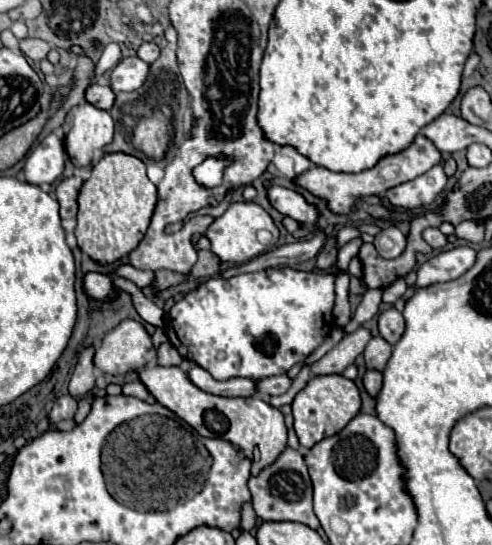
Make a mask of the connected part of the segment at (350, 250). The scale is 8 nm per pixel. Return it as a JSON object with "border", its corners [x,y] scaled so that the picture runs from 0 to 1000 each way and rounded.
{"border":[[[724,437],[691,455],[681,484],[681,488],[685,488],[683,492],[687,492],[691,499],[705,495],[707,484],[715,473],[728,470],[736,448],[738,440],[734,437]]]}

